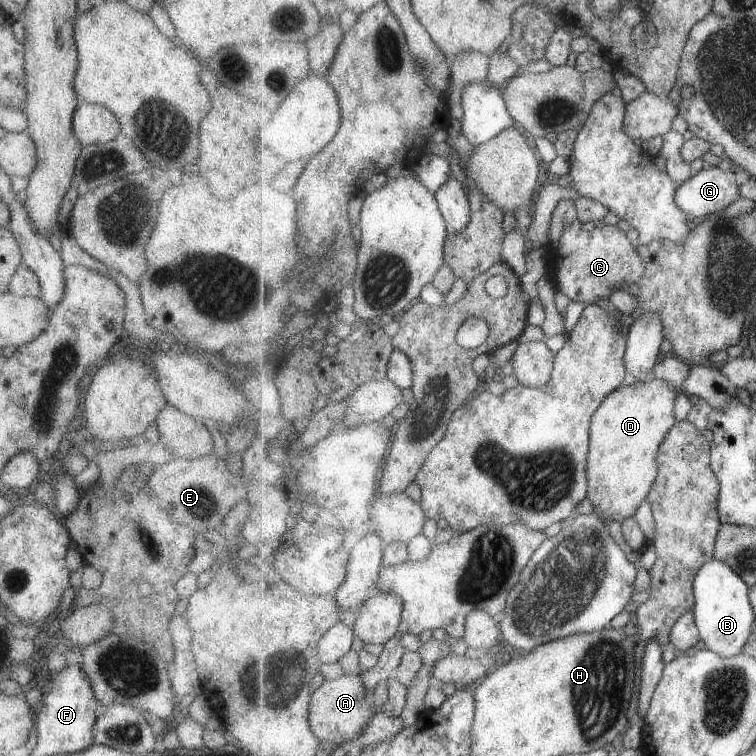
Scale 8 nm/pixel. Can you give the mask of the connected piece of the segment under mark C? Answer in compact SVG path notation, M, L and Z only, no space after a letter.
M575 219L561 233L556 254L546 249L546 269L556 290L565 293L572 301L582 302L586 306L596 305L599 300L608 300L613 291L641 280L646 264L637 246L616 224Z

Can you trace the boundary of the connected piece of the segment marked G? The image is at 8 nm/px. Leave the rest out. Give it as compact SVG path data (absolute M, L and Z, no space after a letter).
M726 163L712 167L703 167L691 180L688 180L676 192L679 206L694 221L705 220L715 214L721 214L729 204L733 204L740 197L742 183L737 182L735 172L726 167Z

